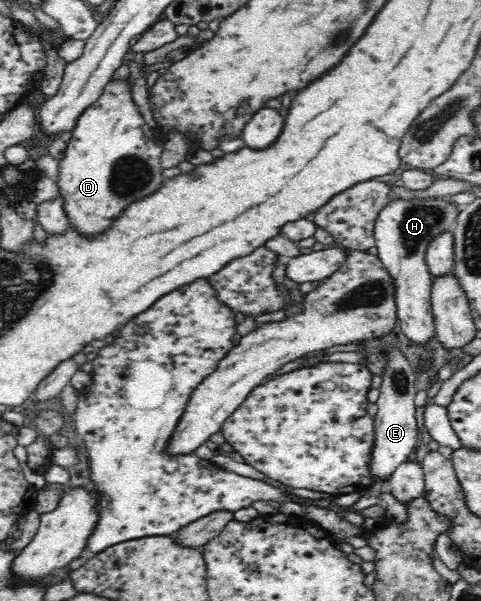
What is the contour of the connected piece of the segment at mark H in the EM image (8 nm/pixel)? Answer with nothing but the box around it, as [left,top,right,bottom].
[373,198,461,345]

